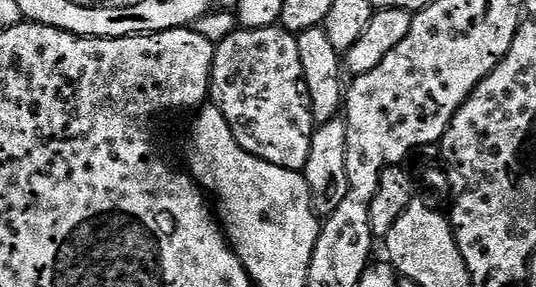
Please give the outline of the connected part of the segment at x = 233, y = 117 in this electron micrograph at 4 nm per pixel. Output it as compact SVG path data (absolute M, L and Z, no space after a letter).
M279 24L253 30L237 28L226 40L215 43L215 48L210 102L226 116L234 140L270 164L303 171L314 123L296 35Z

